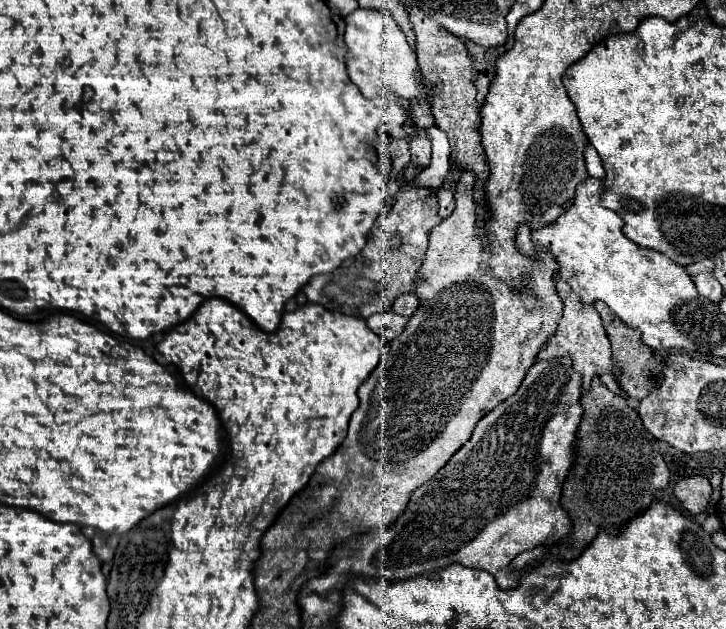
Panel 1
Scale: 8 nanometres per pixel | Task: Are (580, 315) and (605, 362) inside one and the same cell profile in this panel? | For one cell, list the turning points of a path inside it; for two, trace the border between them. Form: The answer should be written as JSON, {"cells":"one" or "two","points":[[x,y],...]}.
{"cells":"one","points":[[601,347]]}

